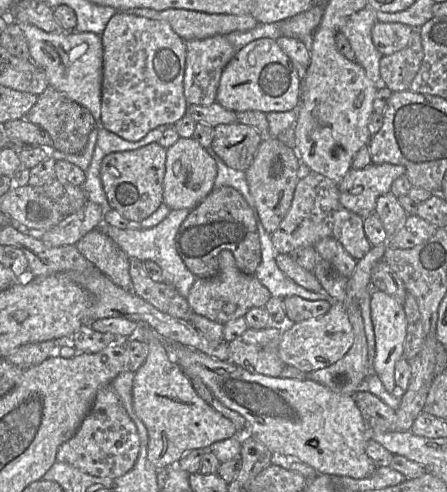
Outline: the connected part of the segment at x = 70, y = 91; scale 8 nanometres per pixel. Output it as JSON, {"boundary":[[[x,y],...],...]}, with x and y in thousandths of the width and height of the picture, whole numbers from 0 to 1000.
{"boundary":[[[63,47],[40,51],[60,79],[69,120],[101,146],[110,175],[195,220],[221,256],[230,161],[226,73],[206,65],[112,67]]]}

